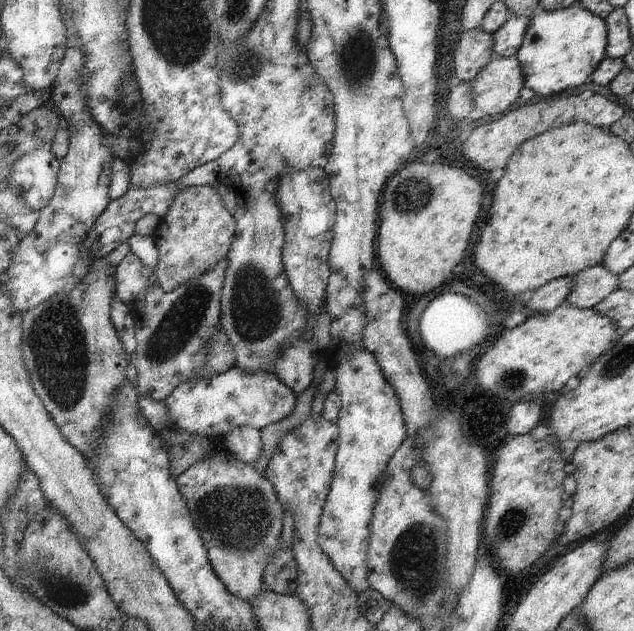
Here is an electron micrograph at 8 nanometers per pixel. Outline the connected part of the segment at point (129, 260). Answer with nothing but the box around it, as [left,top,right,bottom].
[114,252,154,306]

